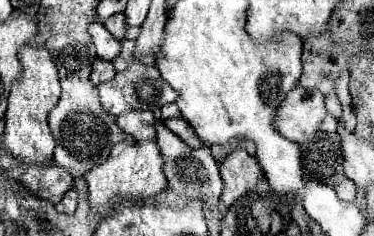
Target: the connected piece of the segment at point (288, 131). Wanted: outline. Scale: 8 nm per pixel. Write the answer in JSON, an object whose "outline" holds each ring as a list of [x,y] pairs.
{"outline":[[[294,87],[280,103],[274,127],[280,129],[286,139],[302,143],[314,137],[324,117],[324,95],[316,89]]]}

